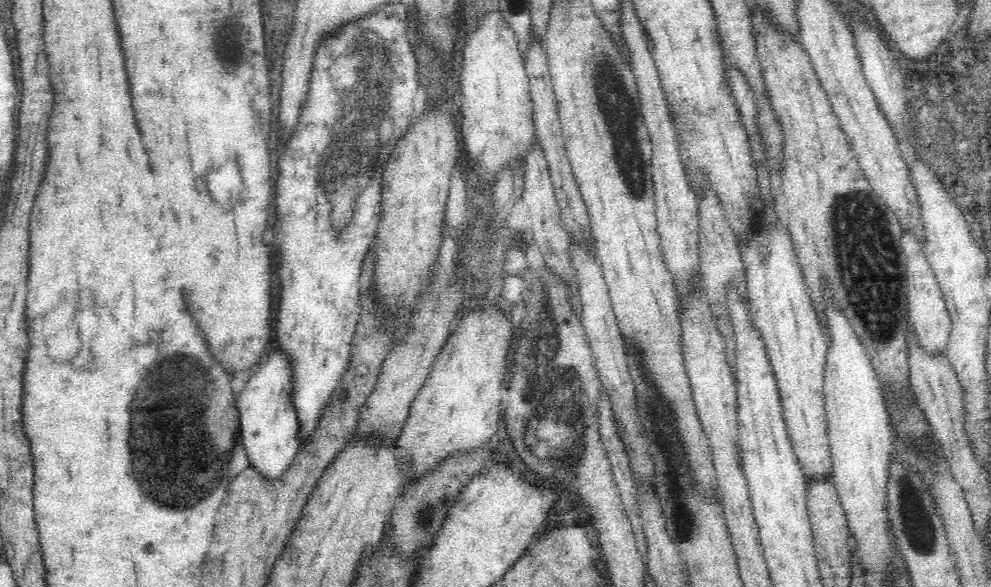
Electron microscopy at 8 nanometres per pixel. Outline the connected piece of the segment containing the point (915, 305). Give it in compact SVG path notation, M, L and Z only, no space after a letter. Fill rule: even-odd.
M903 228L901 244L906 255L907 307L917 342L925 352L931 352L931 354L945 352L951 332L951 316L945 307L944 295L941 294L935 272L927 261L920 240L917 240L911 232L905 232Z

